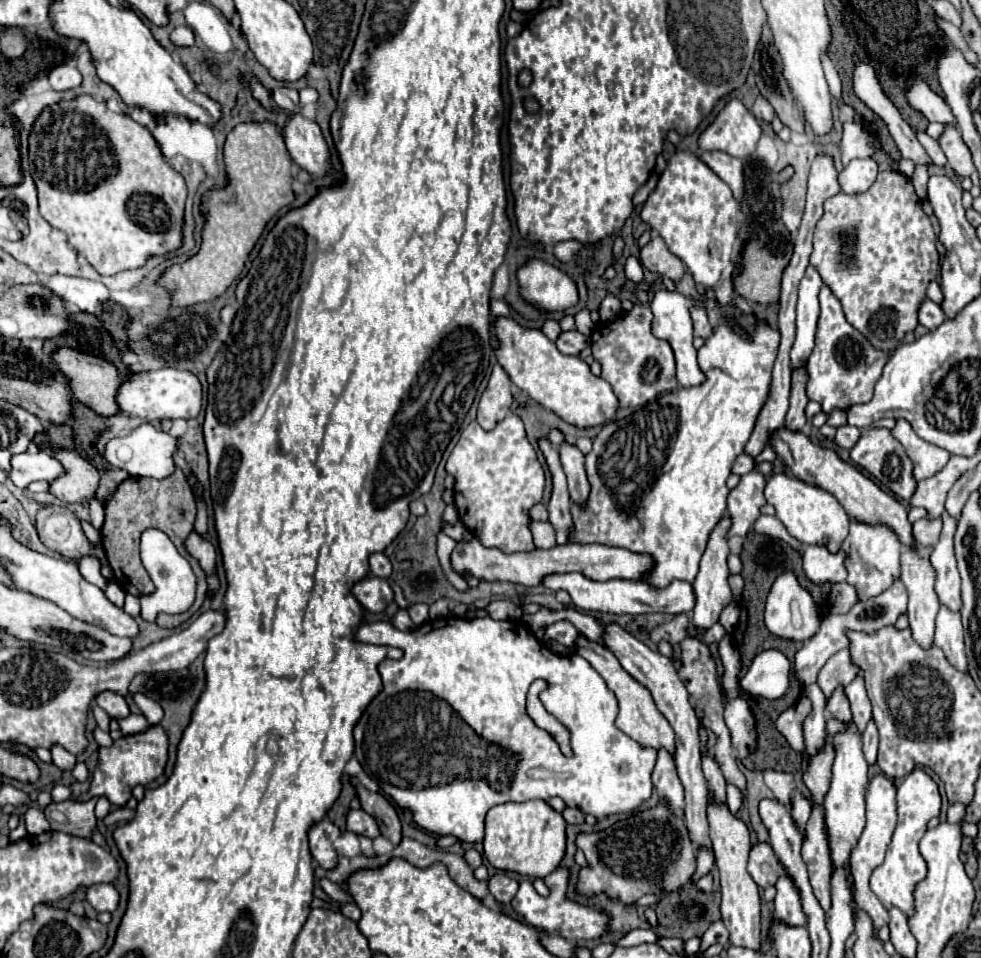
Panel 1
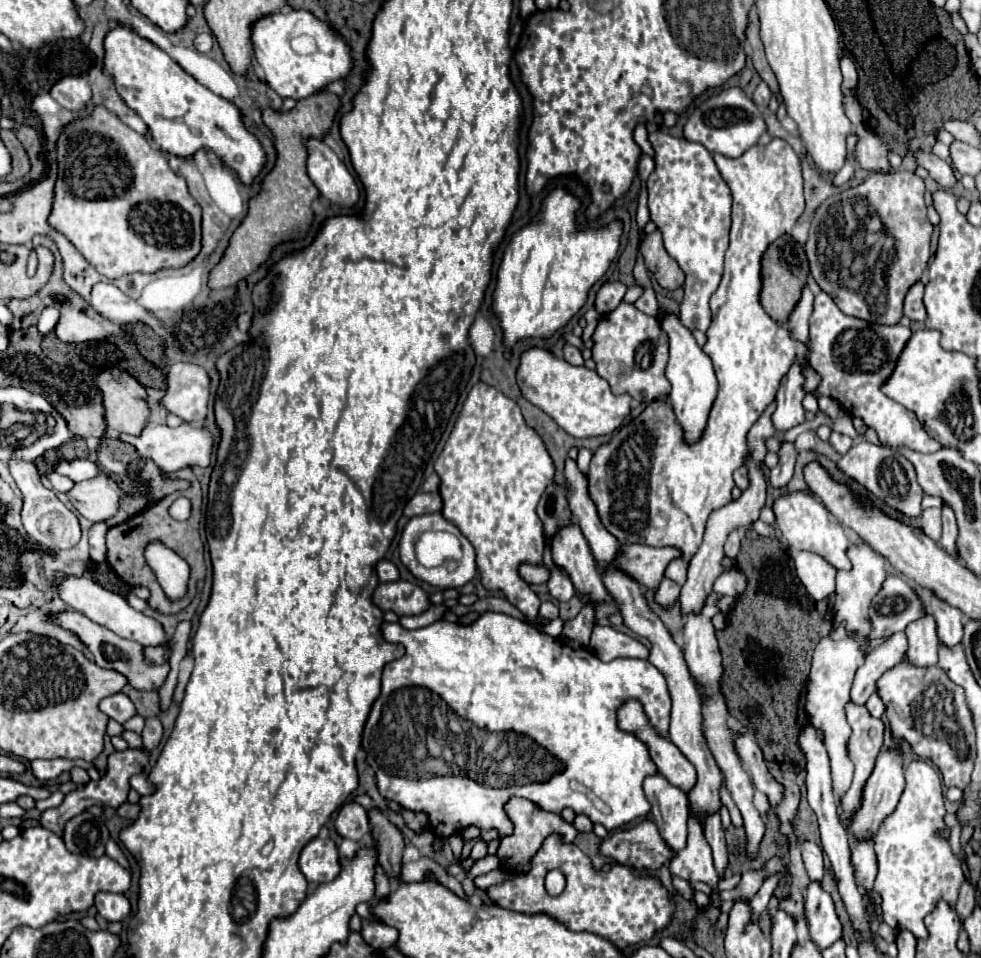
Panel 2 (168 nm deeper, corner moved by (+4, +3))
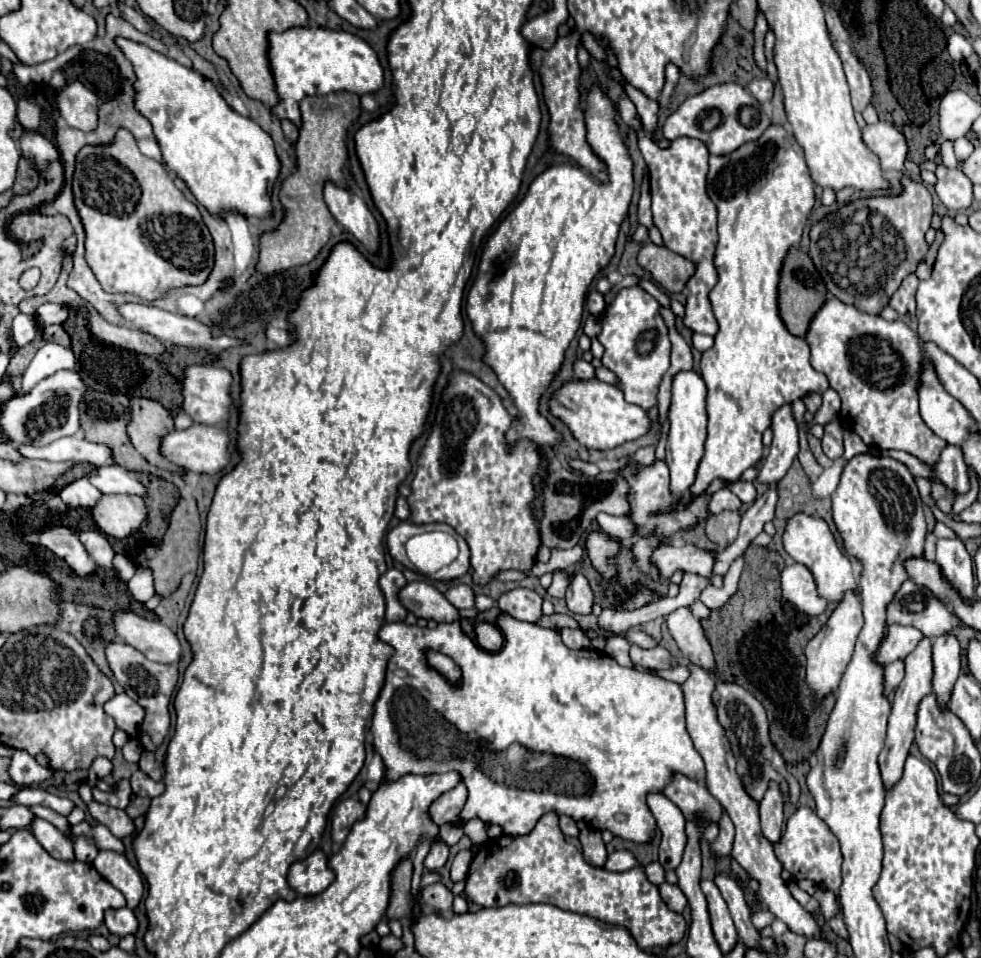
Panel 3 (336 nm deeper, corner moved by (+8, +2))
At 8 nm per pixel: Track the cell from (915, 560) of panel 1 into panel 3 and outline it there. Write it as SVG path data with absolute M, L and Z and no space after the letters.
M922 637L920 645L916 645L916 649L904 659L904 665L906 665L906 675L894 693L892 713L890 713L890 721L888 721L888 737L886 737L884 749L880 751L880 757L878 757L884 789L892 789L892 785L896 785L896 781L900 781L900 777L902 777L904 761L906 761L908 749L914 741L918 701L932 691L932 643L928 637Z

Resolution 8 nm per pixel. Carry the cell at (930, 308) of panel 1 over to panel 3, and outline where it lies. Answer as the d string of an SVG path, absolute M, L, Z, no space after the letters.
M908 275L902 281L902 285L898 287L898 291L892 295L890 307L894 307L900 317L914 315L914 311L916 311L916 301L914 301L916 289L918 289L918 277L916 275Z

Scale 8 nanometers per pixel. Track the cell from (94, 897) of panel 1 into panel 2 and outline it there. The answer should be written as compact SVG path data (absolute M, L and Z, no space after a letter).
M100 892L100 896L96 896L94 906L96 906L98 914L108 922L122 922L132 912L126 896L110 894L110 892Z

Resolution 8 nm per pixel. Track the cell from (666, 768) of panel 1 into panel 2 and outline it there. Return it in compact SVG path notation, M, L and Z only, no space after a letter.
M660 774L644 780L644 792L652 804L652 818L660 830L660 836L670 850L682 850L688 838L688 800L684 792L672 788L672 784L668 784L668 780Z

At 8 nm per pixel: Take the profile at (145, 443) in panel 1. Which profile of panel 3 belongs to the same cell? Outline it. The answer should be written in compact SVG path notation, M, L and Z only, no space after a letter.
M192 425L188 429L174 429L172 433L162 437L160 453L164 459L172 461L174 465L186 471L214 475L220 469L224 469L228 463L228 435L222 427L212 427L212 425Z

